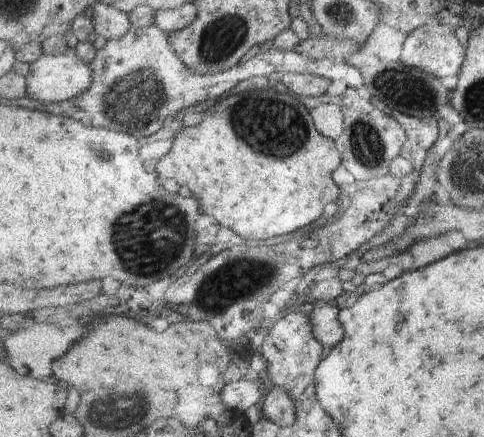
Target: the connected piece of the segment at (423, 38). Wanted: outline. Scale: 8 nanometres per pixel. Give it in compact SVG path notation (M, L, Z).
M431 22L430 26L423 26L415 30L405 46L403 46L403 62L415 70L425 74L431 74L435 78L447 78L447 76L458 76L463 63L466 61L467 49L455 36L454 29L447 24Z

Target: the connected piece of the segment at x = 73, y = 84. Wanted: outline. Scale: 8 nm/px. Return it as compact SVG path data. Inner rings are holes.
M69 49L65 54L59 56L43 55L37 62L30 65L27 77L27 94L29 98L41 102L63 102L73 101L79 94L92 88L94 81L94 70L92 65L87 64L83 58L77 56L77 52Z

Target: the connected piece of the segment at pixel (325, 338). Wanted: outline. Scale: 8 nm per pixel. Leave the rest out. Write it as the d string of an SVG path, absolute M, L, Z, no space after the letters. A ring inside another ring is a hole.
M319 304L309 314L314 326L315 338L323 343L326 351L337 346L345 338L345 328L339 322L340 310L337 304Z

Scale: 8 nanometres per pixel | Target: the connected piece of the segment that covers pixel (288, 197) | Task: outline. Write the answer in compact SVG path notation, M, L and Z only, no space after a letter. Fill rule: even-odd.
M253 90L223 98L199 126L184 127L156 173L187 186L207 215L250 242L294 233L319 220L325 205L342 196L331 178L341 164L337 142L319 134L303 102L275 90Z

